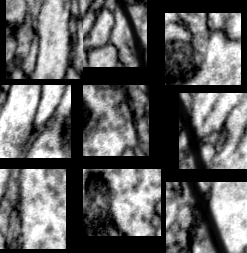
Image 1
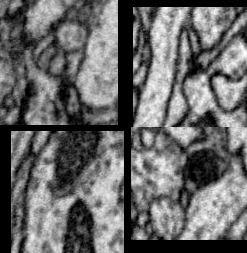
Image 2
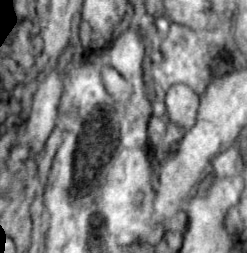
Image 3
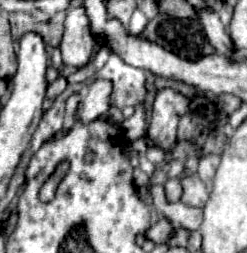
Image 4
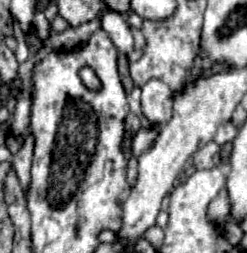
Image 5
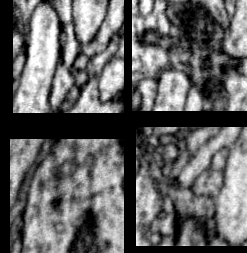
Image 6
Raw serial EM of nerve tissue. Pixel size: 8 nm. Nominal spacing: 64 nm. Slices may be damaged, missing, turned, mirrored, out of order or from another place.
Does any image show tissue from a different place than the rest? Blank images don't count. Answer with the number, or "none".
none

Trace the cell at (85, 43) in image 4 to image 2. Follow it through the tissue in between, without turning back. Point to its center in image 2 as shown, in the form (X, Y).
(215, 11)

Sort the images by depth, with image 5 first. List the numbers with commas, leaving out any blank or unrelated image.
5, 3, 2, 1, 6, 4

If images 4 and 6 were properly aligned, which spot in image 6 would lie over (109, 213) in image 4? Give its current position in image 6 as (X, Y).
(117, 224)

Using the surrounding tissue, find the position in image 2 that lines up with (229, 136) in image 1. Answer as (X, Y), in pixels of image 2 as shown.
(87, 4)

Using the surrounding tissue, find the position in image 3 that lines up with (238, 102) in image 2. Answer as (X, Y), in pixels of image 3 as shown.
(130, 100)

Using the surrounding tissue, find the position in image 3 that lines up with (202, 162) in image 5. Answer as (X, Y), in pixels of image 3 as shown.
(224, 166)

